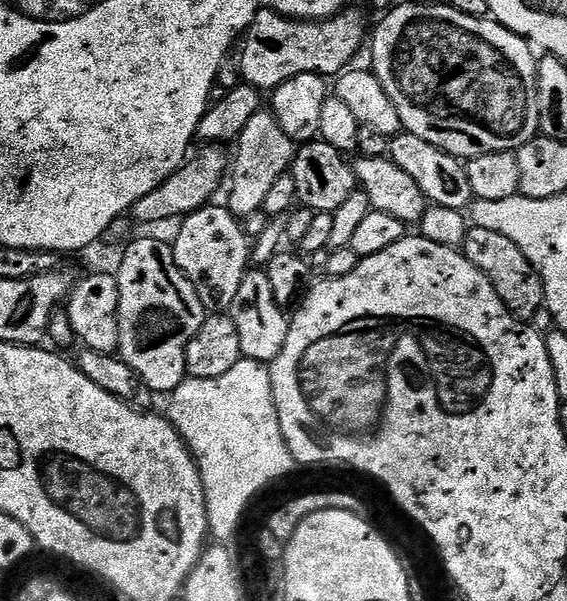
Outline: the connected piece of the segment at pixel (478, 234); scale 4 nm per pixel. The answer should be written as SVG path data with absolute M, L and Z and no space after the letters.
M472 226L465 236L462 253L470 260L470 264L474 264L474 268L478 268L478 272L482 272L482 276L486 276L486 280L490 280L494 292L498 292L498 296L517 318L532 320L528 318L545 309L542 280L534 264L526 260L522 248L518 248L510 236L502 236L502 232L493 232L490 228Z

